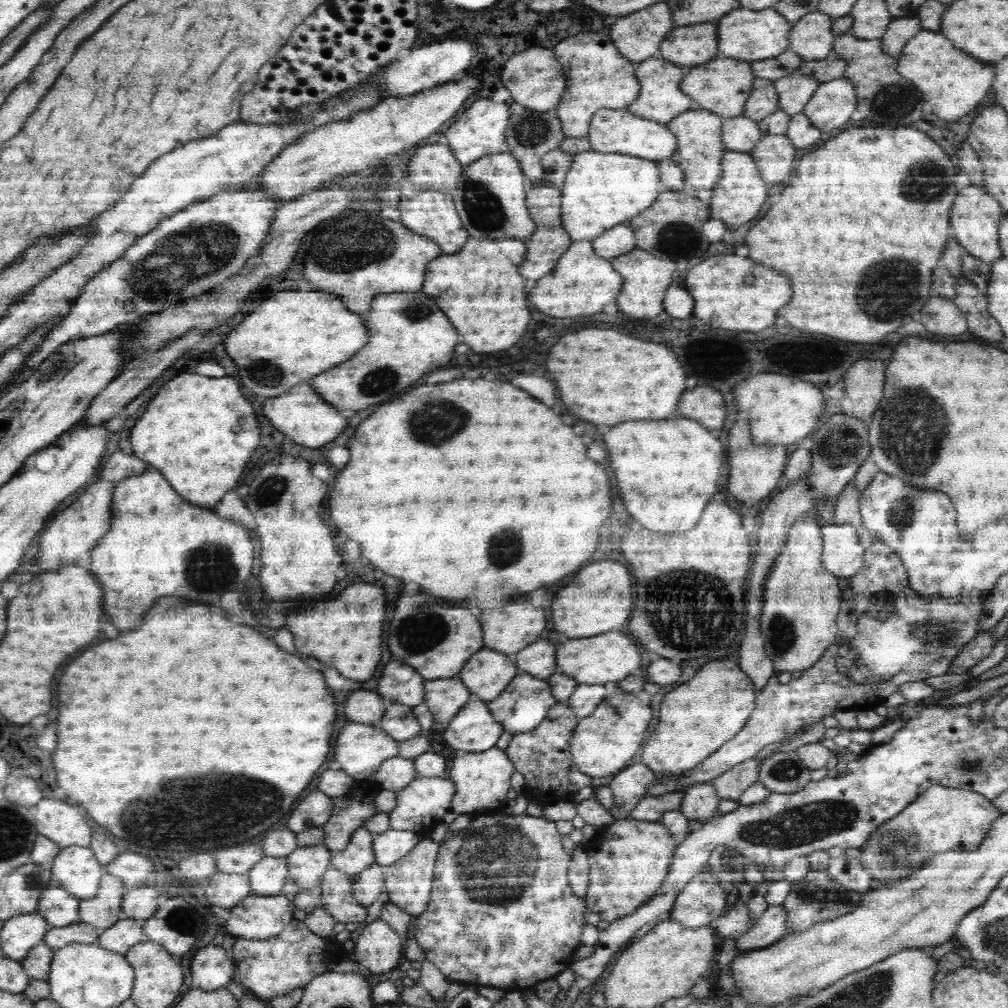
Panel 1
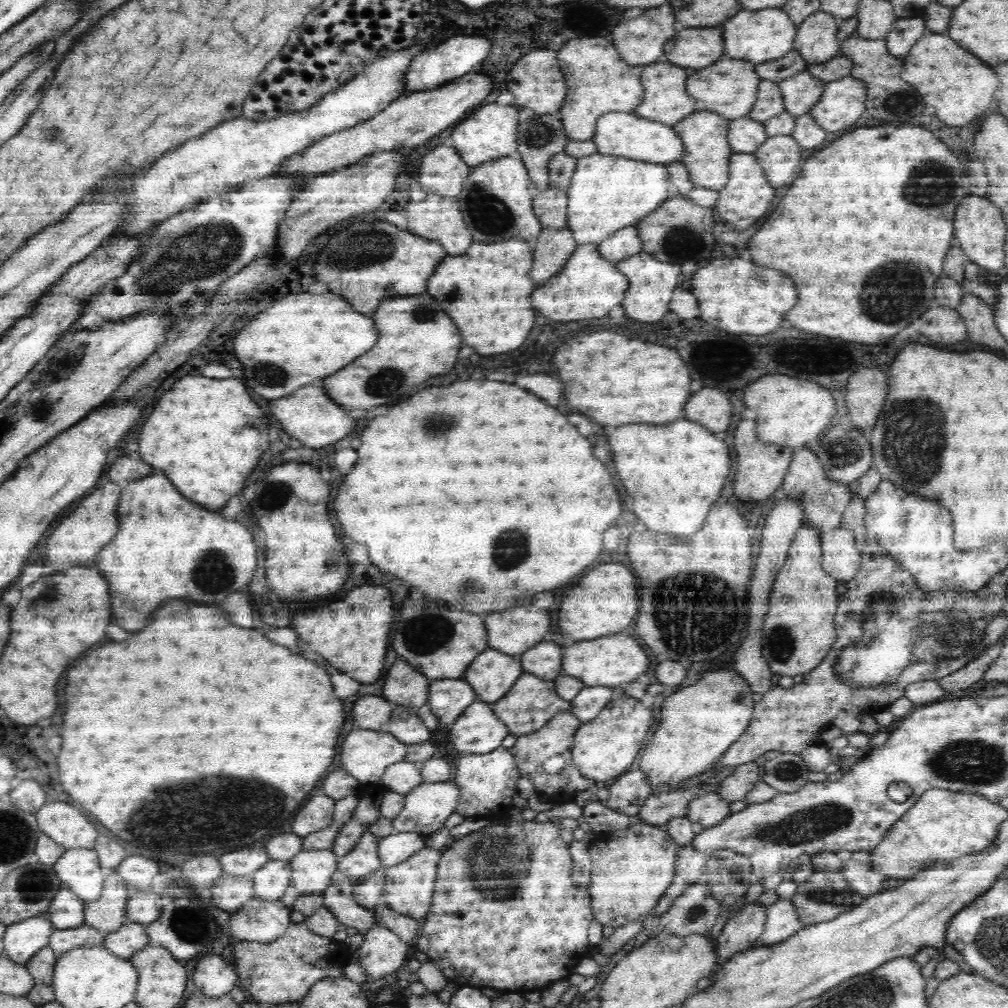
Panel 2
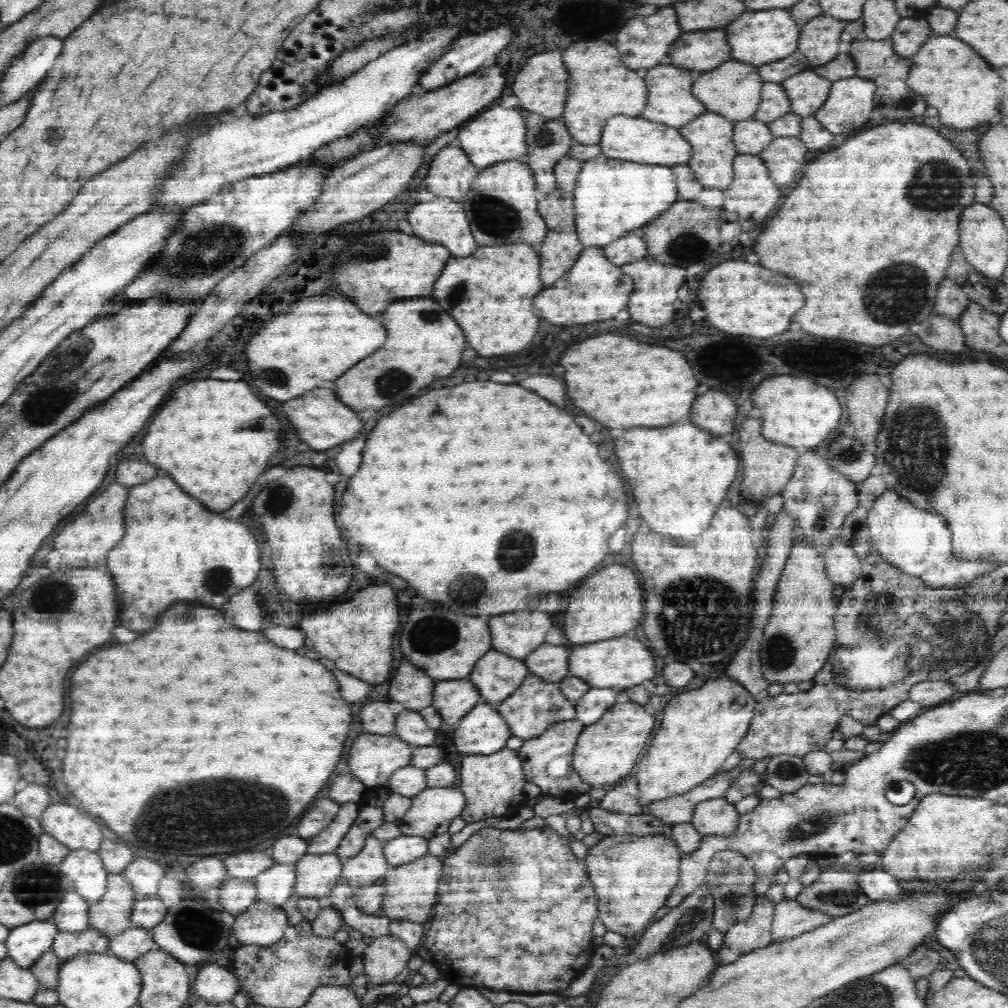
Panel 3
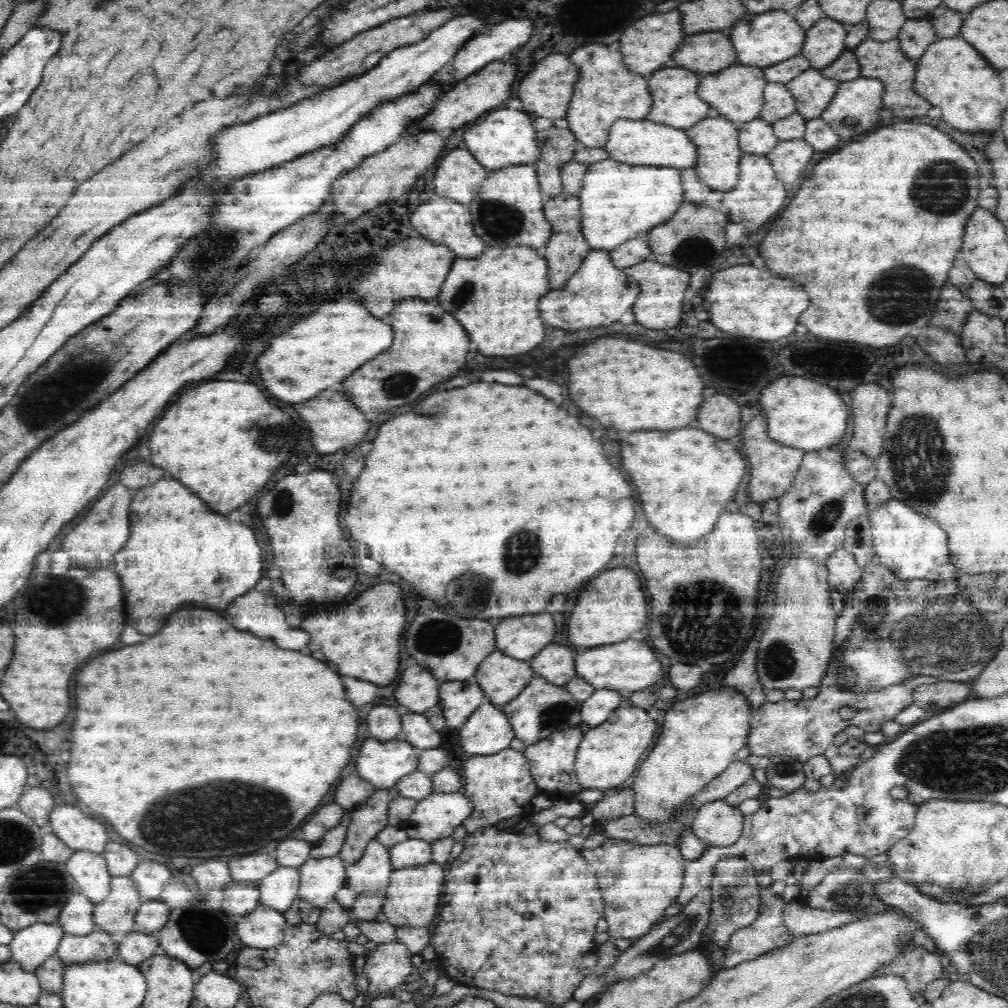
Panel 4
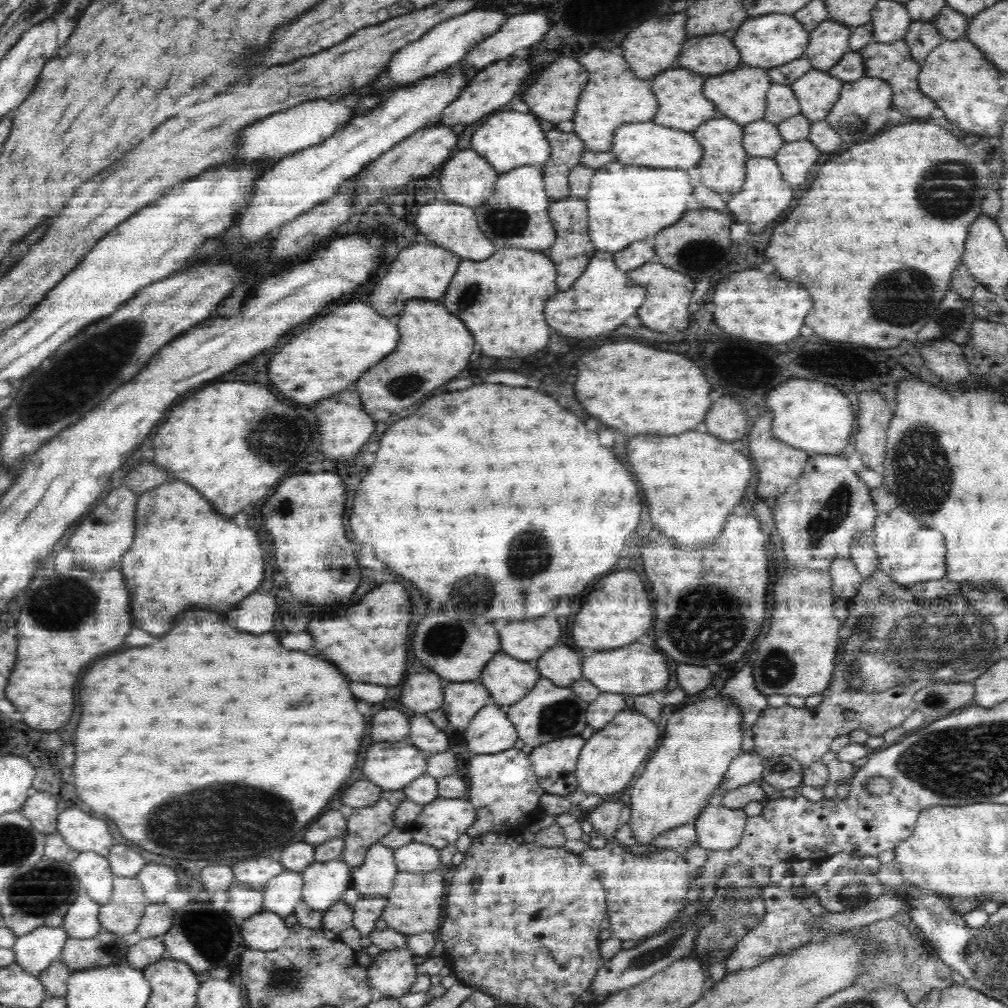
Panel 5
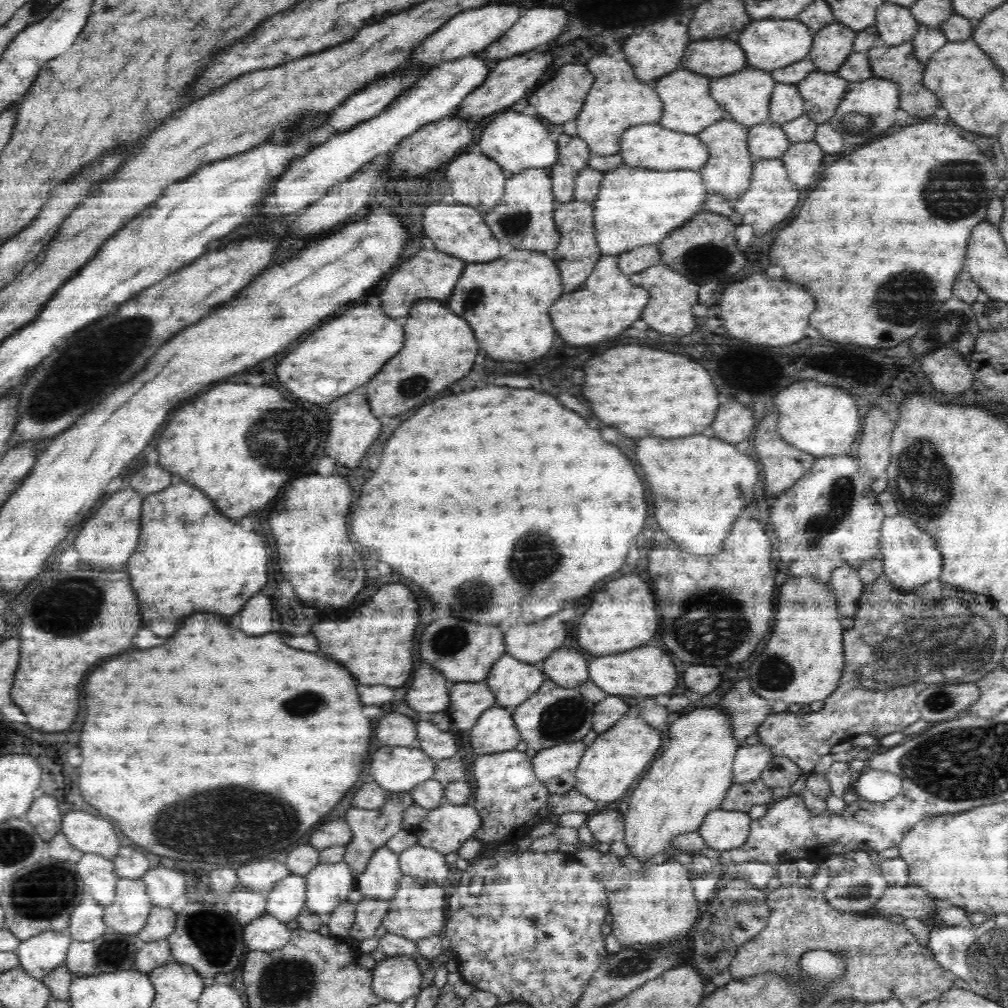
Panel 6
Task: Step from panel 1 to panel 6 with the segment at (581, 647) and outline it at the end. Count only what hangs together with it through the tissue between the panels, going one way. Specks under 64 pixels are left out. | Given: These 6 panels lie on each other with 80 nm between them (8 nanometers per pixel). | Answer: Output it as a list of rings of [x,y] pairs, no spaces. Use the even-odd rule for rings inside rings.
[[[654,646],[633,647],[630,652],[617,652],[612,656],[596,658],[594,662],[588,662],[588,678],[609,695],[628,695],[637,698],[655,697],[658,694],[671,695],[678,684],[678,674],[670,656]]]

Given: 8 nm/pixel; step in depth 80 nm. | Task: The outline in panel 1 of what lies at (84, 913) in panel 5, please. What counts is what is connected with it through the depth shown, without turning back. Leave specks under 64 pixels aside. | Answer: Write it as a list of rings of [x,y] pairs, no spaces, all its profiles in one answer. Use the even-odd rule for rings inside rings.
[[[54,884],[46,887],[41,893],[37,912],[52,927],[68,926],[68,924],[80,921],[79,900],[60,884]]]

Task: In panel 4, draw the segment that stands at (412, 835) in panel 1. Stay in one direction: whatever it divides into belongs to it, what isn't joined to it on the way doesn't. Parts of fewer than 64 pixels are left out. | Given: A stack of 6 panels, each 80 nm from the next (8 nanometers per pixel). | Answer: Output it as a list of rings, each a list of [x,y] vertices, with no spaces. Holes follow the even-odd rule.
[[[409,838],[405,842],[390,847],[389,856],[395,870],[433,862],[431,844],[416,838]]]

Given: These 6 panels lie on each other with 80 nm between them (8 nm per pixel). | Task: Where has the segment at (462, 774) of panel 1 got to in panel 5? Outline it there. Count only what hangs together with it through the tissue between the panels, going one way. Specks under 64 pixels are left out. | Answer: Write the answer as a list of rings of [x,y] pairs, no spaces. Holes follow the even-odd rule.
[[[515,747],[492,754],[475,755],[468,768],[470,780],[469,802],[473,804],[477,820],[467,831],[470,837],[486,835],[488,832],[512,835],[523,831],[538,816],[531,812],[541,809],[539,801],[544,796],[540,788],[529,755]]]

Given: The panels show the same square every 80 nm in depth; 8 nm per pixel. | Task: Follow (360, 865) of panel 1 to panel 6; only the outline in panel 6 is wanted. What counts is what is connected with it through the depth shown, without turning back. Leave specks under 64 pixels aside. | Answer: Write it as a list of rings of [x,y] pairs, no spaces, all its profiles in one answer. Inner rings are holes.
[[[386,846],[373,852],[364,872],[356,874],[356,888],[367,898],[392,900],[403,878],[400,857]]]

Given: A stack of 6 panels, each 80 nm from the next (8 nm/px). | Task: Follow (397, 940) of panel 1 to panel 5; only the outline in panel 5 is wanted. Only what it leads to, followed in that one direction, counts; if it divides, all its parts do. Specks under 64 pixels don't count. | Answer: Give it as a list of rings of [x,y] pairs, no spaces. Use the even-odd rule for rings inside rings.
[[[396,948],[395,950],[382,951],[376,958],[374,958],[372,964],[367,966],[369,984],[372,988],[376,988],[378,992],[382,992],[382,996],[386,998],[400,998],[404,994],[408,993],[418,973],[416,973],[417,965],[412,959],[413,953],[408,949]]]

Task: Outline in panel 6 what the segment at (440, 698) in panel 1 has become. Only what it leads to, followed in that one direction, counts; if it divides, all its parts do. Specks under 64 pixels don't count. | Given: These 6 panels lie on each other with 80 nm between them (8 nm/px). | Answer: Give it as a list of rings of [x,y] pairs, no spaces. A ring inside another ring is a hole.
[[[486,681],[480,682],[460,682],[450,690],[450,708],[447,709],[451,722],[461,731],[470,731],[477,718],[484,710],[496,706],[496,697],[493,696],[492,690],[489,689]]]

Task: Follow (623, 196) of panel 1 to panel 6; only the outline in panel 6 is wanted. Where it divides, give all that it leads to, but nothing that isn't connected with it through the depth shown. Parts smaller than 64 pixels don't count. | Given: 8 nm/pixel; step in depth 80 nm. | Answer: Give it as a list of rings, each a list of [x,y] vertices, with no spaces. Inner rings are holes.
[[[625,164],[604,171],[592,204],[593,232],[601,254],[619,255],[634,246],[658,244],[668,232],[704,211],[708,194],[704,177],[692,169],[664,171]]]

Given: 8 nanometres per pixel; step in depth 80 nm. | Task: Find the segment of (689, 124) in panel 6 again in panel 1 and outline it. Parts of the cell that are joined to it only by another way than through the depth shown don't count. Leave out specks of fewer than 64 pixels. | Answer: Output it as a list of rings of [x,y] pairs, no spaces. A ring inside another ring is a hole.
[[[652,57],[637,64],[636,76],[640,82],[640,94],[627,107],[632,114],[666,124],[672,118],[676,118],[676,115],[692,108],[692,99],[680,89],[681,79],[685,76],[681,65],[666,62],[662,57]]]

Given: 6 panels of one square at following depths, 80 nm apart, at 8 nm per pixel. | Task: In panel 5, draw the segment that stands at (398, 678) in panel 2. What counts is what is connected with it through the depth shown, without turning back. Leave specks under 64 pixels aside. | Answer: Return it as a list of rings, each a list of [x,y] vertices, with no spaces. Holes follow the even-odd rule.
[[[414,662],[408,668],[406,684],[402,690],[402,702],[416,712],[430,712],[444,704],[444,686],[442,678],[422,666],[420,662]]]

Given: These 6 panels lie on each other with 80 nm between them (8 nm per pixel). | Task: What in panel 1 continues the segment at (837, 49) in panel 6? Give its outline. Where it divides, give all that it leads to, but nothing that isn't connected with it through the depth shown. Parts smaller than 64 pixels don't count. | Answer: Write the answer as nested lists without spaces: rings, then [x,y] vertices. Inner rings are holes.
[[[814,11],[806,16],[802,16],[798,22],[792,23],[792,30],[788,34],[789,50],[794,51],[803,60],[822,60],[828,58],[833,53],[833,43],[835,34],[832,32],[833,17]]]

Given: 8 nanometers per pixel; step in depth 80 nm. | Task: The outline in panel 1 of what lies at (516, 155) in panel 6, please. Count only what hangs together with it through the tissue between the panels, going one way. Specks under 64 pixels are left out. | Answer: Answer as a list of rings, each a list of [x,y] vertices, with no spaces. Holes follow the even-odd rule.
[[[488,100],[474,102],[462,116],[452,124],[452,128],[446,132],[446,138],[452,148],[452,156],[456,154],[456,160],[466,166],[478,158],[484,158],[488,154],[500,154],[509,152],[504,132],[509,126],[508,114],[510,105]]]

